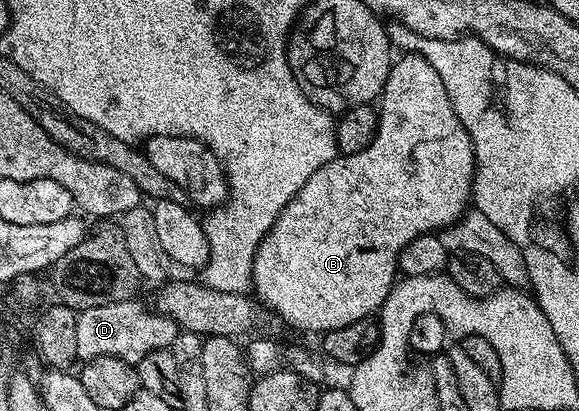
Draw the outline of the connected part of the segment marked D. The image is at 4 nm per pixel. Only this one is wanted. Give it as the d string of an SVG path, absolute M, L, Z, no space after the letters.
M135 298L117 304L86 308L76 315L78 320L78 359L87 360L98 356L116 356L136 365L152 351L171 349L180 333L172 318L161 314L150 316L147 308Z

